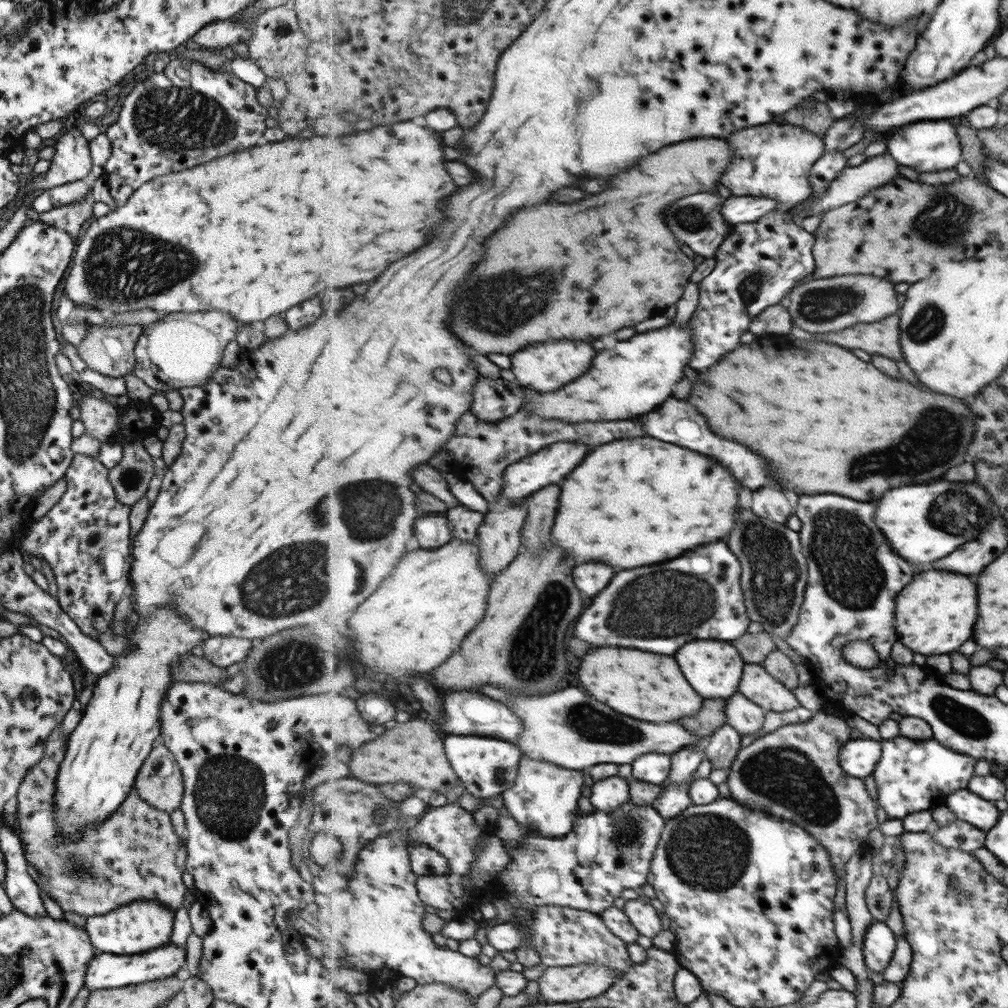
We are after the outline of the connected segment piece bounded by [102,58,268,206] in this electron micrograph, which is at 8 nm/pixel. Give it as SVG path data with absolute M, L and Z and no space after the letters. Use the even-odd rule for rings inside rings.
M171 58L161 72L152 72L143 81L135 83L129 94L121 100L117 120L102 128L111 143L111 152L103 165L102 176L116 206L123 206L136 188L156 176L205 164L262 142L265 130L263 120L268 115L267 108L261 107L255 99L256 90L231 72L214 71L184 58Z

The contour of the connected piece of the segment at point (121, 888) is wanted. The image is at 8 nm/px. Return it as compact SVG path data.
M60 724L47 735L41 759L35 767L27 771L27 775L23 777L15 794L19 838L26 864L34 867L39 874L43 892L51 897L63 912L74 912L86 918L108 913L115 907L135 901L157 901L172 911L181 908L187 889L181 882L187 855L186 847L174 833L170 816L139 799L134 788L128 792L125 801L103 822L88 826L84 834L74 834L74 840L70 840L68 836L58 836L56 826L54 826L54 781L59 772L59 764L65 758L68 738L69 736L60 732Z

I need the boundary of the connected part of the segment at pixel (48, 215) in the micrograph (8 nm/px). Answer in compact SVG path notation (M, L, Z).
M88 194L88 196L82 196L77 202L38 213L33 218L40 220L47 226L66 232L70 238L73 238L72 241L76 242L81 224L92 215L91 206L93 203L93 197Z

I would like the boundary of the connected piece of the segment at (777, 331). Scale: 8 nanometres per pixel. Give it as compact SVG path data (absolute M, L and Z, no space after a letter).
M781 304L773 305L751 322L749 332L758 336L789 338L791 330L793 330L793 323L790 310L787 307Z

